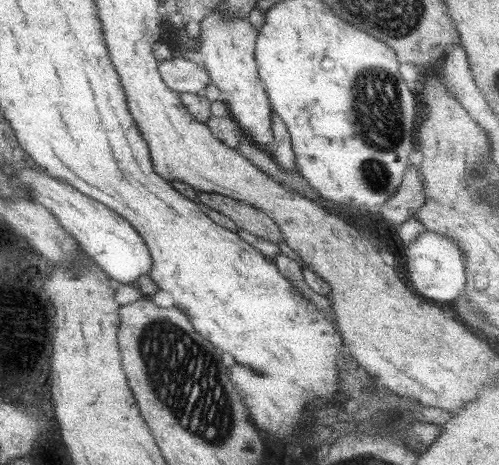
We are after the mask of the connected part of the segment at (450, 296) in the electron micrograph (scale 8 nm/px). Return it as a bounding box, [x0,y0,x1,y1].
[405,232,465,302]

